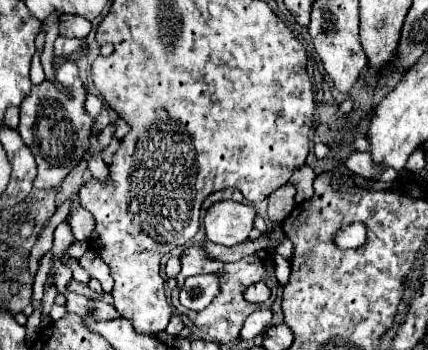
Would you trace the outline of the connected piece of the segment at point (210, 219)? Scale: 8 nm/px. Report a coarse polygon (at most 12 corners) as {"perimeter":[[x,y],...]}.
{"perimeter":[[233,200],[209,206],[207,240],[235,246],[247,240],[255,208]]}

